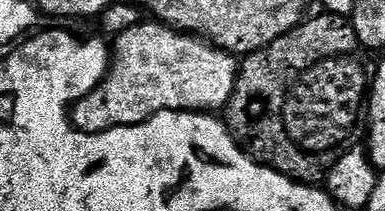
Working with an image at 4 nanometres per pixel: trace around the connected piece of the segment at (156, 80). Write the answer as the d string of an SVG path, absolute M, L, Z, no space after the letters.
M142 23L136 25L131 31L123 31L123 35L119 35L111 45L111 64L108 73L105 74L104 81L92 89L84 99L77 102L71 110L71 120L73 128L78 129L81 133L106 133L108 129L124 129L130 125L141 125L145 121L150 121L157 113L163 111L221 111L229 104L233 89L237 86L237 70L239 61L234 54L225 52L224 49L214 49L208 41L201 40L200 37L192 36L188 33L178 33L176 29L169 28L168 25L160 23Z

